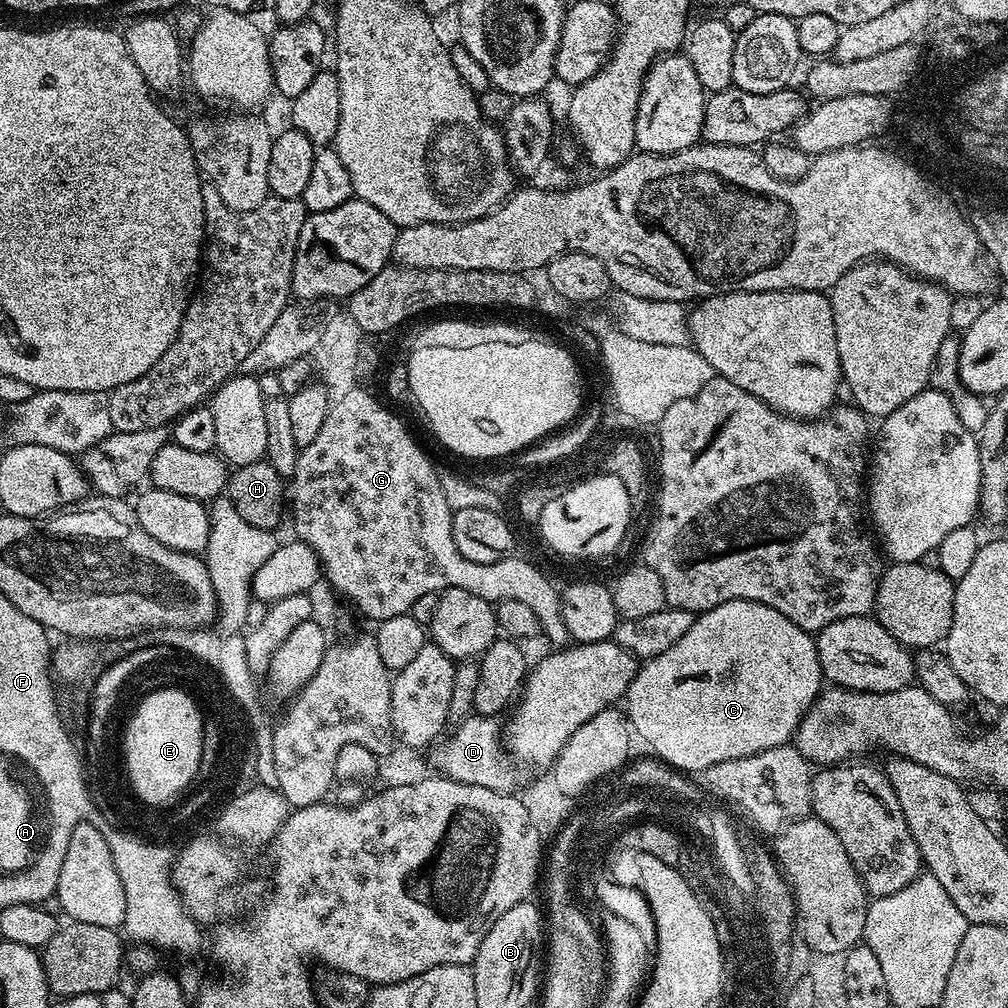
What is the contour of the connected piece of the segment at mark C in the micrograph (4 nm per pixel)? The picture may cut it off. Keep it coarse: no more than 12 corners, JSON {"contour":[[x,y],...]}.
{"contour":[[722,602],[630,682],[673,769],[789,743],[822,691],[816,641]]}

